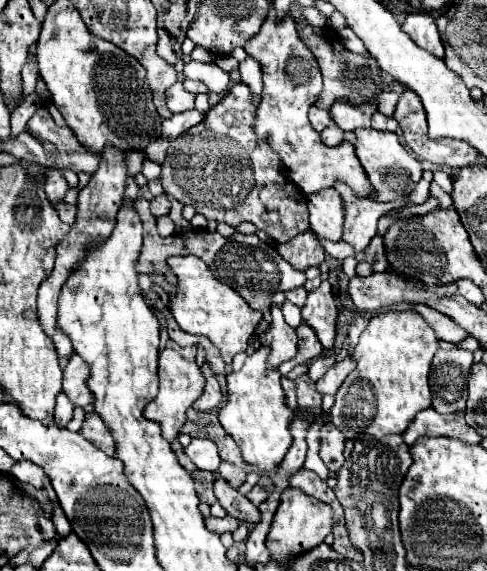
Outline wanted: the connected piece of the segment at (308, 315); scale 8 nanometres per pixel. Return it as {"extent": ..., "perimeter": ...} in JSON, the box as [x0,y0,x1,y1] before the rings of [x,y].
{"extent":[301,280,337,350],"perimeter":[[[327,280],[307,294],[307,302],[301,308],[301,318],[305,324],[311,324],[325,350],[333,350],[337,306],[331,294],[331,284]]]}

